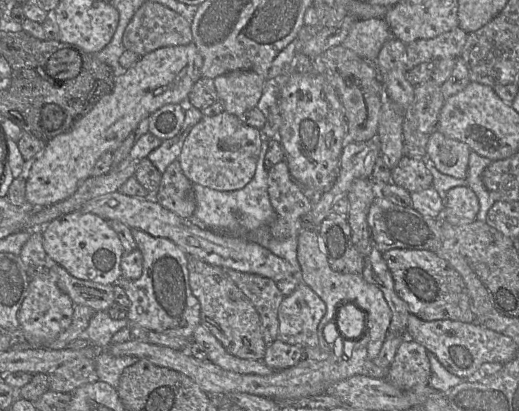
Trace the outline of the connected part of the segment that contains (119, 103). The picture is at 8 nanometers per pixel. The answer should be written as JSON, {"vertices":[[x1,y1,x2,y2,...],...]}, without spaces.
{"vertices":[[193,42,187,45,177,45,177,46,167,46,156,49,142,57,139,57,137,62,126,70,122,75,114,77,114,85,110,93,103,96,87,113,80,117,74,125,65,133,59,134,46,143,44,150,40,155,38,155,32,162,27,162,27,169,25,172,25,195,27,201,32,204,34,207,46,207,57,202,63,201,70,197,79,187,79,185,88,177,91,176,91,171,99,159,99,157,106,152,114,152,122,142,128,137,128,135,138,126,139,122,144,118,149,117,159,108,168,104,180,104,183,100,188,97,188,94,193,87,193,85,202,78,201,76,201,66,202,58,198,53,198,50]]}

